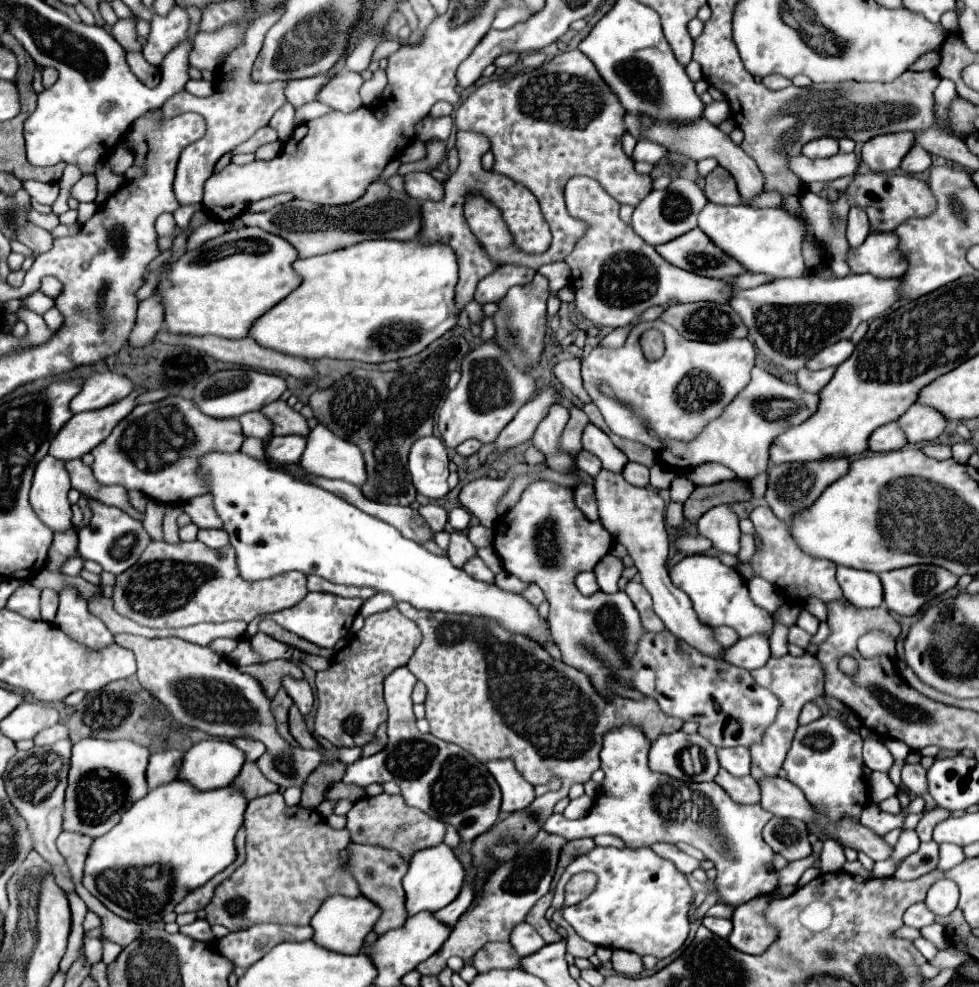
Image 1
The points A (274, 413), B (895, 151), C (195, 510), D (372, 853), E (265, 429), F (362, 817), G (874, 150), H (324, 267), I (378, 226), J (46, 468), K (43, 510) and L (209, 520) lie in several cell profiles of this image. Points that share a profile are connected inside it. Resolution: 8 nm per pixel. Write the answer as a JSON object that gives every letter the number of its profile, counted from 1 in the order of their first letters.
{"A":1,"B":2,"C":3,"D":4,"E":5,"F":6,"G":2,"H":7,"I":8,"J":9,"K":9,"L":3}

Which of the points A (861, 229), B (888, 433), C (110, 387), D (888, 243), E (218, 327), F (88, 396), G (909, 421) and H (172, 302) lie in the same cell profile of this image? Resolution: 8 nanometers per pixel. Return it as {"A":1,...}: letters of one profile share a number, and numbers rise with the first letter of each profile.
{"A":1,"B":2,"C":3,"D":4,"E":5,"F":3,"G":6,"H":5}

